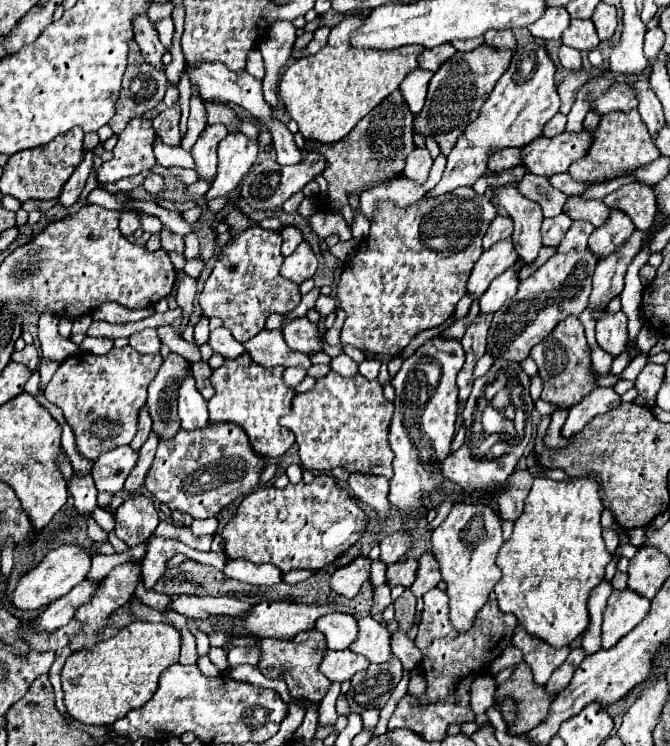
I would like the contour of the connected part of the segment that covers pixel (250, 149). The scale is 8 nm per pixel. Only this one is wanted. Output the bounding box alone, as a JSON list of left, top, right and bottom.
[205,133,259,199]

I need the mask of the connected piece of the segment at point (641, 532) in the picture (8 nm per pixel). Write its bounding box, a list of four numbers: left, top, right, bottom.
[617,529,645,547]

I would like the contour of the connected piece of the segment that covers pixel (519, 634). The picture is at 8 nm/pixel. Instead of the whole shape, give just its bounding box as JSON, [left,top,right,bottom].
[513,625,571,685]

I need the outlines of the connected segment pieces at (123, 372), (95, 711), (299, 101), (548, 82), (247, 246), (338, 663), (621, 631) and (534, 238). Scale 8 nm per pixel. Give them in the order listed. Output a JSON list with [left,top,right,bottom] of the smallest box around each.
[[45,345,161,461],[61,621,179,725],[279,17,423,141],[427,43,561,197],[199,227,301,341],[321,649,369,681],[603,589,649,649],[495,183,543,265]]

